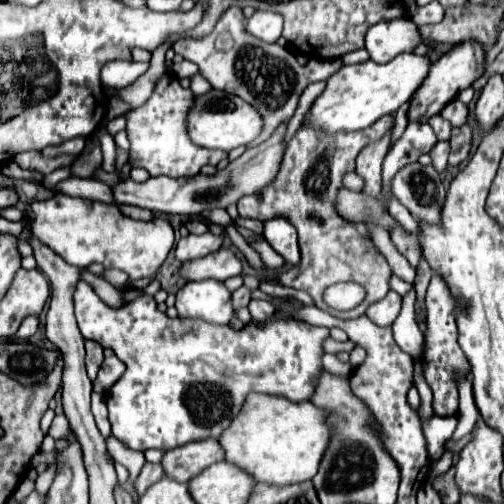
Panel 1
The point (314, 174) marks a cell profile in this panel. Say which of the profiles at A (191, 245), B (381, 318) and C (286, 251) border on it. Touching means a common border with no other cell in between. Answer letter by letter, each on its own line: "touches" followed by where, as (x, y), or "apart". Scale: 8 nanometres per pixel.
A: apart
B: touches (379, 300)
C: touches (296, 232)

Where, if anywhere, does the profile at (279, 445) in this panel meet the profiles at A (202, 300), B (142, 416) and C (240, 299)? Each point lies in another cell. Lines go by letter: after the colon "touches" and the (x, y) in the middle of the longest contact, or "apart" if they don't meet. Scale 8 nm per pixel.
A: apart
B: touches (261, 393)
C: apart

